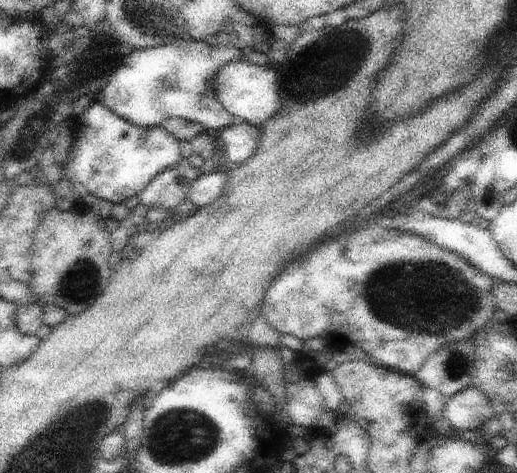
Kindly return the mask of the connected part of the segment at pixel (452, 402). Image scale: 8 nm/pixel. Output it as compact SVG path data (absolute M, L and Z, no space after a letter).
M473 385L448 398L445 408L444 414L456 432L479 431L496 415L489 399Z

